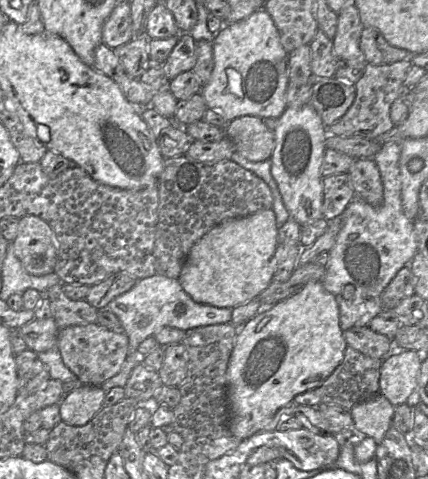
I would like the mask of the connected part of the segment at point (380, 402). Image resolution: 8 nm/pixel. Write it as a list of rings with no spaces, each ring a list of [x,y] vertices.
[[[377,394],[356,404],[349,411],[353,429],[361,436],[373,438],[378,444],[392,426],[395,406],[383,395]]]

